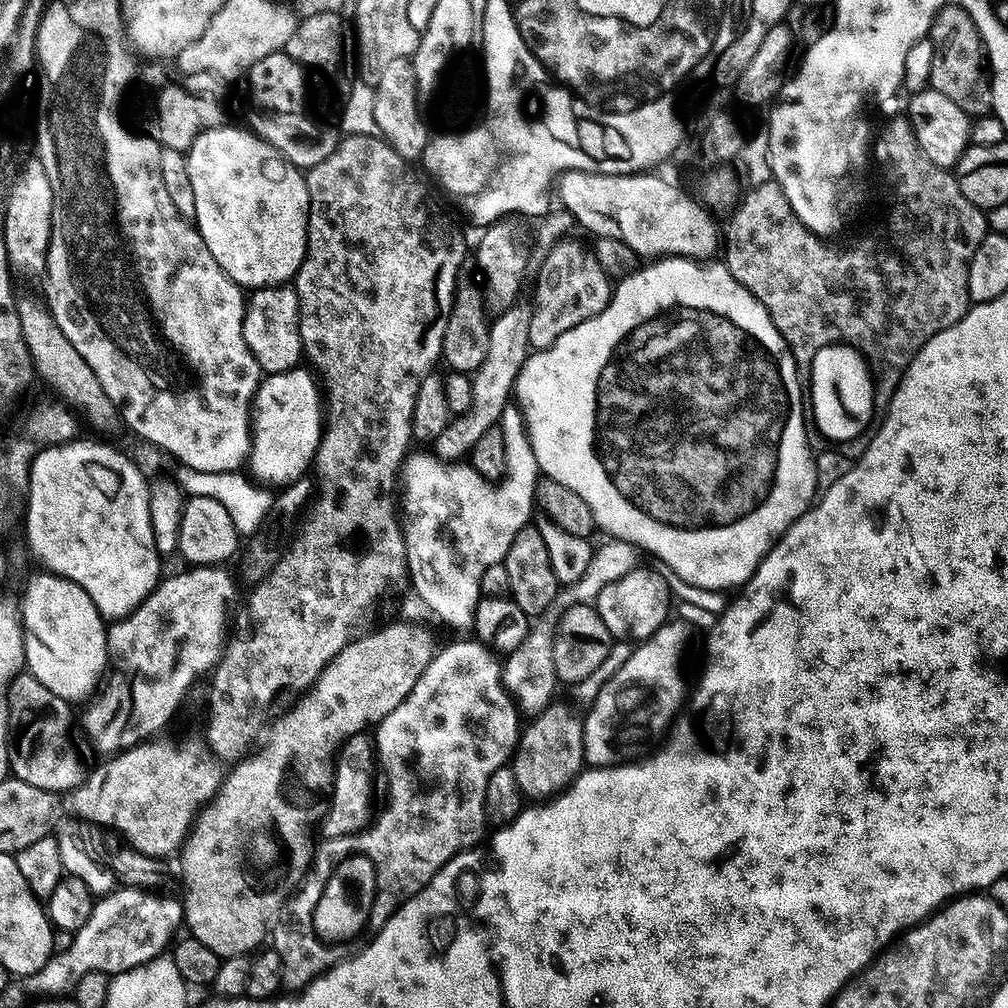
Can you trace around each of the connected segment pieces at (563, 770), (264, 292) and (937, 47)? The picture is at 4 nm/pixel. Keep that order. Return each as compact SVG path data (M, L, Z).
M559 702L549 704L545 712L531 717L529 724L532 725L525 732L523 729L519 733L518 747L510 767L521 793L525 797L533 796L536 799L533 801L540 802L565 791L585 767L584 726L579 721L572 721L565 706Z
M292 286L255 289L247 297L244 309L246 346L265 373L291 372L302 360L300 342L300 303Z
M948 2L936 14L930 33L932 65L928 79L931 91L946 94L969 117L987 116L992 112L992 78L990 61L976 23L959 3Z

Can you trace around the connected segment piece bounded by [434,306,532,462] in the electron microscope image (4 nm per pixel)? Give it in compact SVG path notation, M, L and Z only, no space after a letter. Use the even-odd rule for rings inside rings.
M513 306L510 310L499 313L491 321L488 329L488 349L486 358L471 373L472 404L465 412L459 413L455 418L448 421L446 430L438 434L434 442L434 452L439 459L445 462L456 462L467 457L472 451L474 442L486 434L486 430L497 427L501 423L504 409L509 407L514 396L516 379L524 369L530 355L528 343L528 331L530 330L531 311L527 307Z

